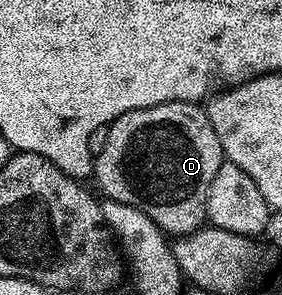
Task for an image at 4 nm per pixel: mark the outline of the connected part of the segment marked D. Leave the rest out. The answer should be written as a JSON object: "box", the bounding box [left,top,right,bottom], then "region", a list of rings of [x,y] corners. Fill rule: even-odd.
{"box":[94,102,225,237],"region":[[[165,102],[158,106],[130,110],[108,125],[106,146],[94,158],[94,181],[103,195],[126,203],[146,214],[169,237],[196,232],[206,220],[206,190],[214,182],[220,165],[225,163],[222,142],[210,126],[207,111],[199,103]]]}

